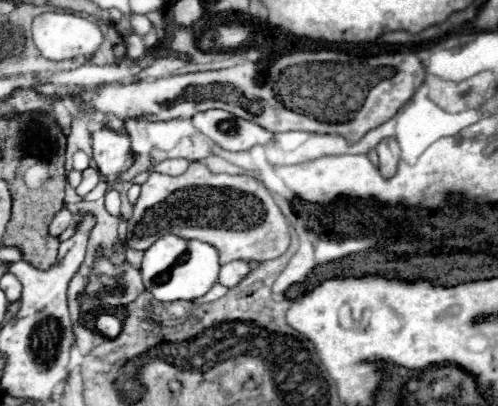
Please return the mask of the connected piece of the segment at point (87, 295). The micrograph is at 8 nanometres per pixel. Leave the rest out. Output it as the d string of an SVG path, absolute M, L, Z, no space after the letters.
M100 252L94 258L94 268L90 270L88 276L88 286L86 290L78 296L78 304L82 312L90 312L94 314L96 320L96 330L106 336L106 338L116 338L122 332L122 322L118 320L118 316L108 314L106 308L122 308L130 302L134 302L140 294L144 292L142 286L142 276L140 270L136 270L130 262L122 262L122 264L112 264L110 260L106 260Z

